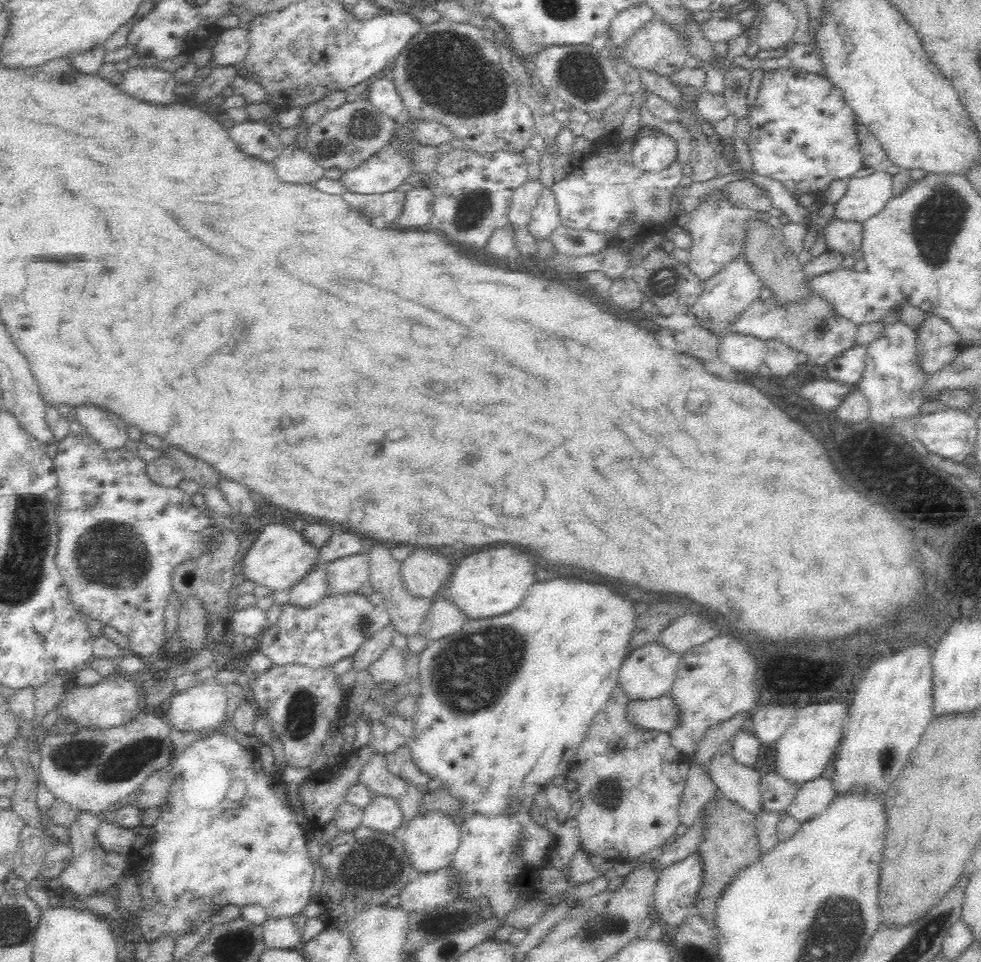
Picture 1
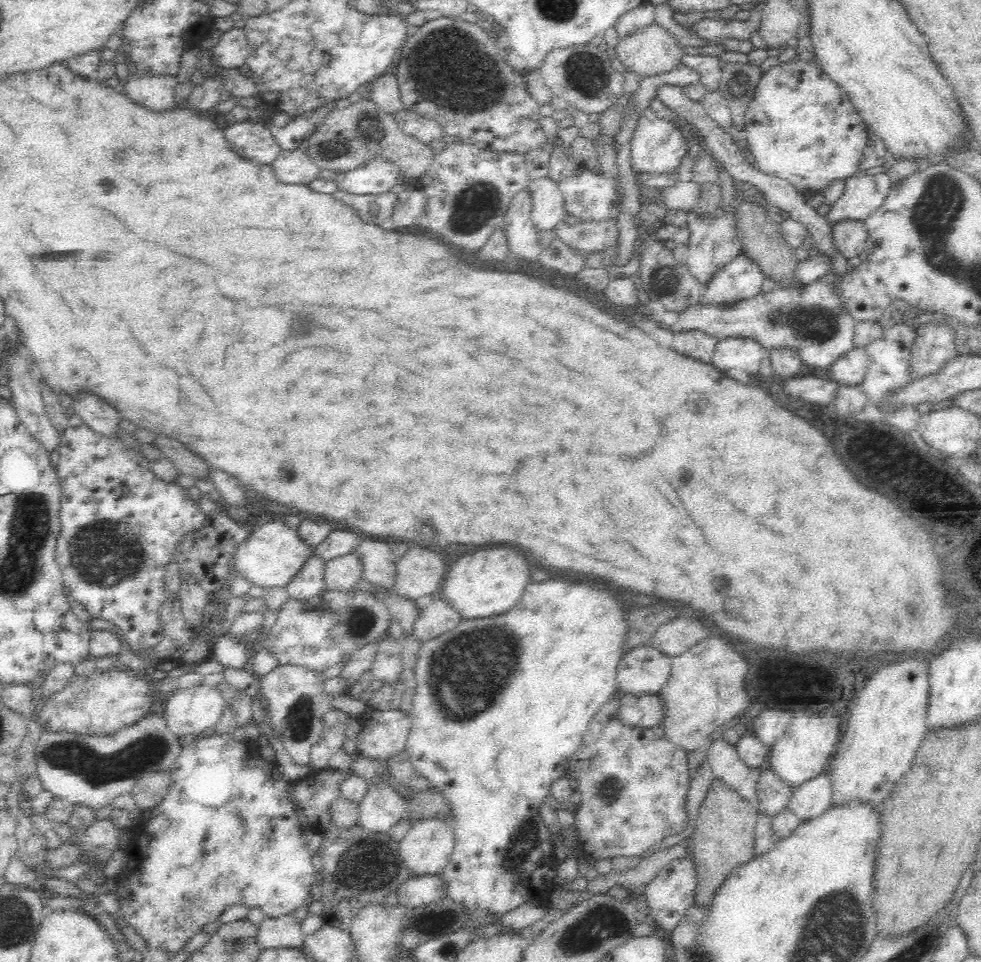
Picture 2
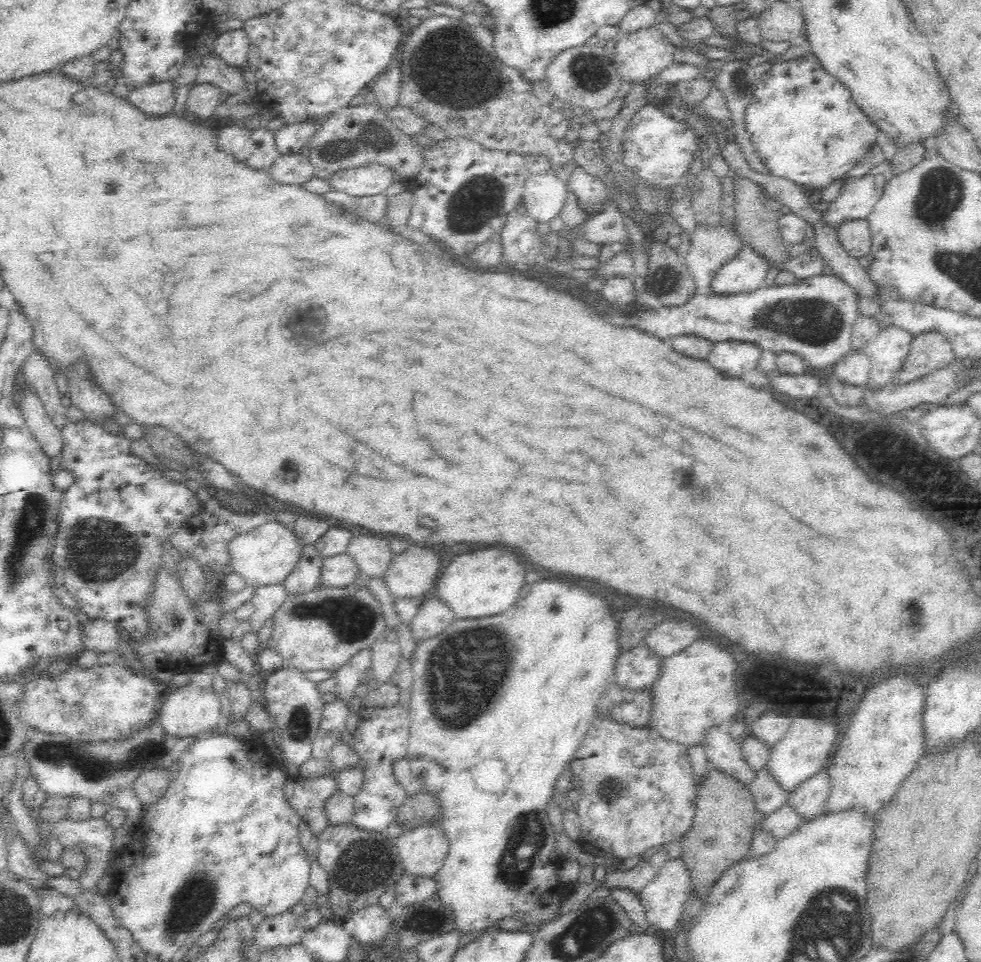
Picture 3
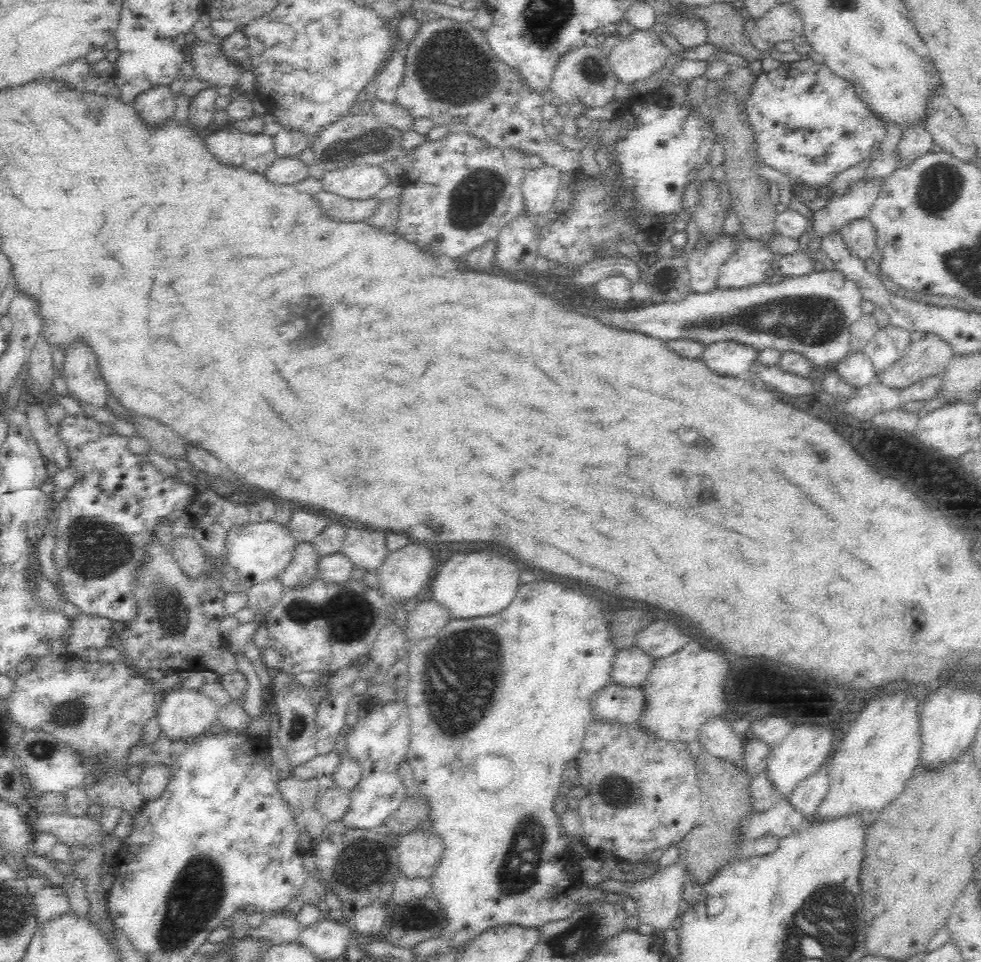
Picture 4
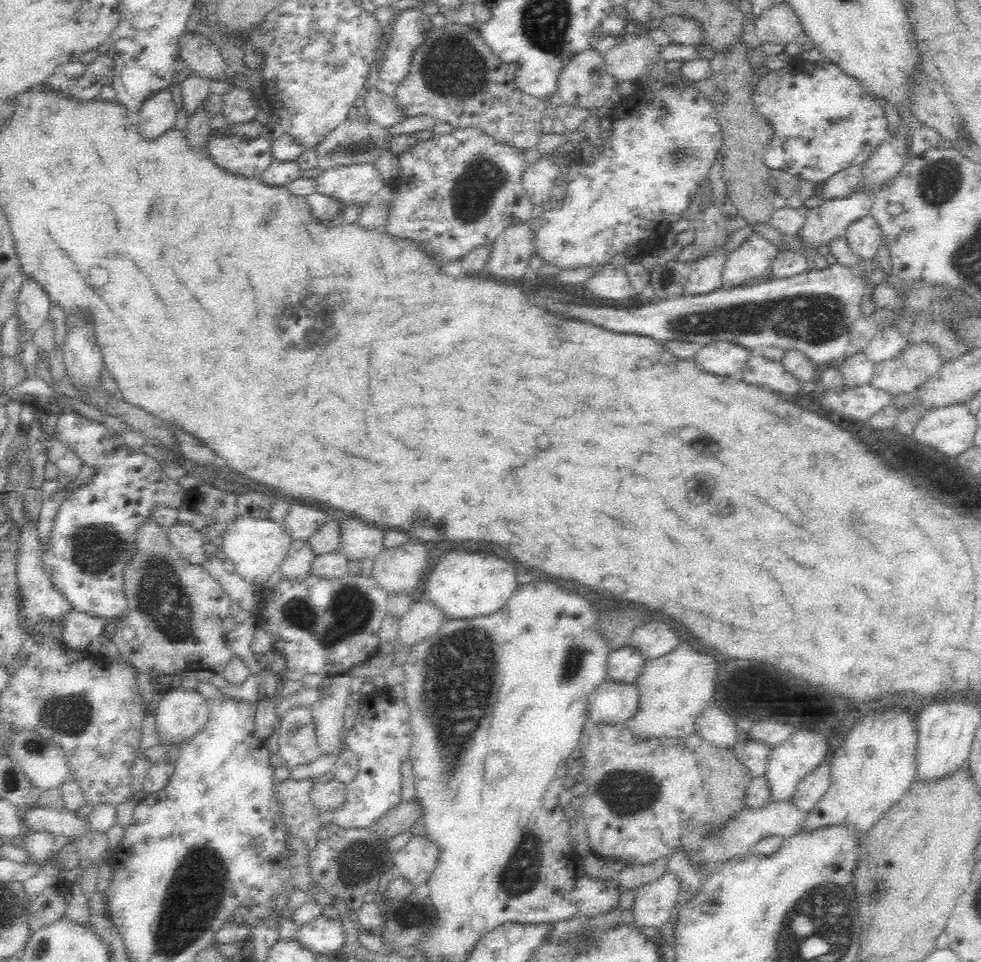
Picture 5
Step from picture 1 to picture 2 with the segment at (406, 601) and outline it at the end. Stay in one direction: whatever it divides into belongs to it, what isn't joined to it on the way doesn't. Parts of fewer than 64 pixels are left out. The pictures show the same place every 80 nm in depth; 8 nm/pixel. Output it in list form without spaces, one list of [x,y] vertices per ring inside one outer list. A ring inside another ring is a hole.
[[[360,536],[352,553],[358,557],[363,569],[363,584],[370,587],[390,589],[395,574],[396,555],[390,550],[385,538],[372,540],[371,536]]]

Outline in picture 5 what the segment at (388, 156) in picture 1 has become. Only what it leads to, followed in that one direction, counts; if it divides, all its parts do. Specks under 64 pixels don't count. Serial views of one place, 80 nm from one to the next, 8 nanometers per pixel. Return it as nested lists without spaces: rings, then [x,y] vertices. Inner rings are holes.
[[[372,163],[330,168],[313,180],[316,193],[348,206],[364,206],[386,183]]]

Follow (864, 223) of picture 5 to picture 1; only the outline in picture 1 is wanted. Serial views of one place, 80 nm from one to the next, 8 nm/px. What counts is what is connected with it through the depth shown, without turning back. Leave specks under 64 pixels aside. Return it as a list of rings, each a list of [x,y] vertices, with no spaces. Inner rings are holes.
[[[832,219],[826,222],[825,241],[828,250],[840,253],[843,257],[850,256],[858,252],[863,245],[863,223],[854,221],[843,221]]]

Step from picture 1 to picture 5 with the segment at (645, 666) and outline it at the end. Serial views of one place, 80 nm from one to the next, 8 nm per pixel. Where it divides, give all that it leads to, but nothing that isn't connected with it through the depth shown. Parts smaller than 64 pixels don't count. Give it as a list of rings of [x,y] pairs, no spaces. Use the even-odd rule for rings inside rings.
[[[629,645],[610,650],[606,658],[607,679],[624,683],[633,683],[644,666],[644,658]]]

